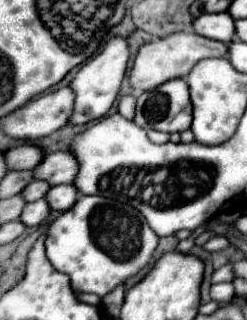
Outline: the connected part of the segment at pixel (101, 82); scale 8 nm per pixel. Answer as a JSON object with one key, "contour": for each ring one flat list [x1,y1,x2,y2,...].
{"contour":[[109,36,103,50,97,56,89,58,81,66,81,70,77,72,77,76,71,82,71,88,77,94,75,96,75,110,71,114,73,124,85,124,91,120,99,120,105,116,105,112,111,110,111,106,119,94,119,88,121,88,121,82,123,82,123,76,127,70,127,62,129,62,127,40,121,36]]}

